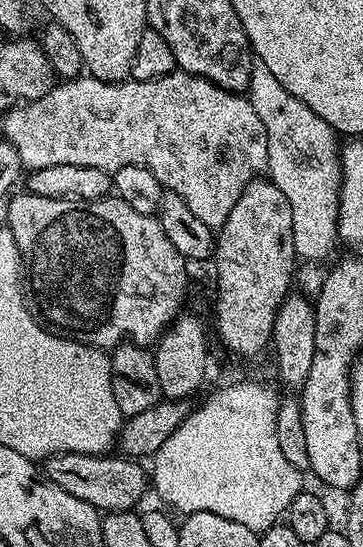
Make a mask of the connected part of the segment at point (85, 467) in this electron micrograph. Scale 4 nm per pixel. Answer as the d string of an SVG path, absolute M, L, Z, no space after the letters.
M56 453L54 457L46 458L46 480L61 487L61 491L65 491L68 497L85 499L85 503L104 514L132 512L136 508L134 505L142 499L143 492L149 489L148 470L144 466L142 469L138 460L126 455L111 456L97 453Z

